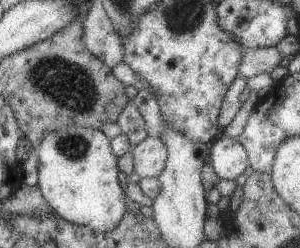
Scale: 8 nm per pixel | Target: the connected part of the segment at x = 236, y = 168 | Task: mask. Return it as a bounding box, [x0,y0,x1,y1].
[207,135,248,180]

